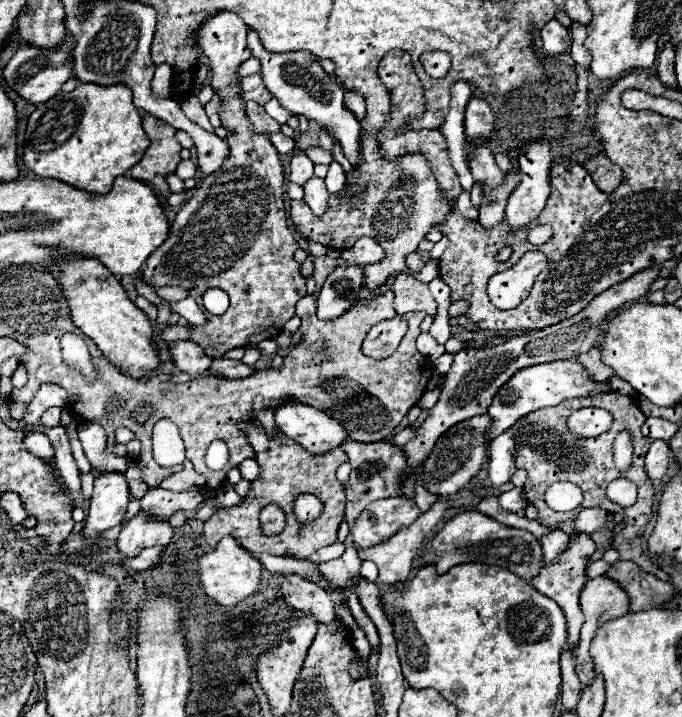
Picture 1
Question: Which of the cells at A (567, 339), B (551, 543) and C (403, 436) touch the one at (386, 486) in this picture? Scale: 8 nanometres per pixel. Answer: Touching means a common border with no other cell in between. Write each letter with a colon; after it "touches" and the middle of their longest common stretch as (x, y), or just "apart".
A: touches (405, 461)
B: apart
C: touches (395, 444)

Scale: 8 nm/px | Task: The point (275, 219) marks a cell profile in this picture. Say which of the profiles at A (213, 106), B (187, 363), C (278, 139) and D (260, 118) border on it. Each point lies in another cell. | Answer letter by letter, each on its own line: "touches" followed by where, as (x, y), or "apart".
A: touches (220, 108)
B: touches (201, 347)
C: touches (274, 145)
D: touches (251, 122)

